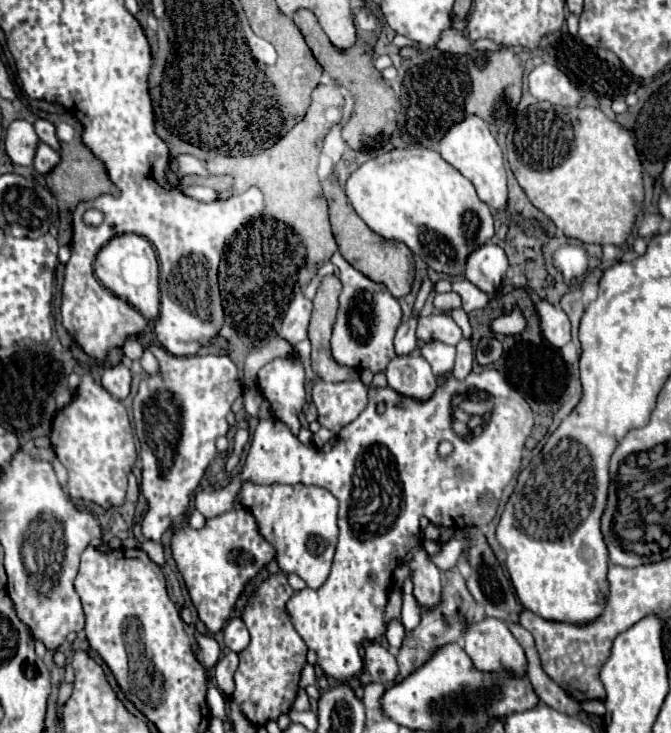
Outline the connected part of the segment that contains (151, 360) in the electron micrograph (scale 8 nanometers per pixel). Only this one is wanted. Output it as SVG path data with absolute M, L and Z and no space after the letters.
M146 349L144 351L144 357L140 359L140 363L142 363L142 367L144 367L144 371L148 373L148 375L158 375L160 373L160 365L158 365L158 359Z

